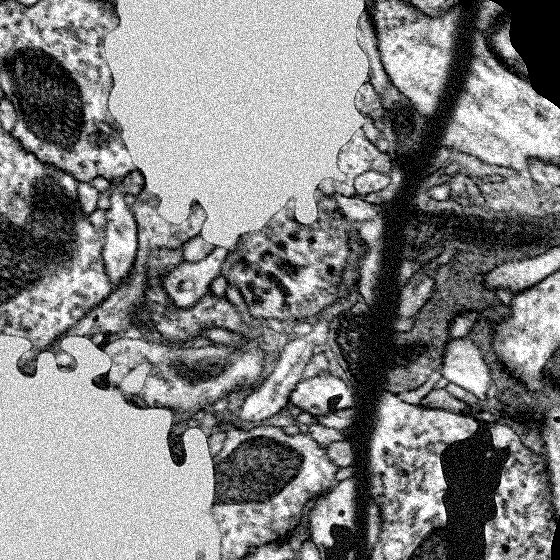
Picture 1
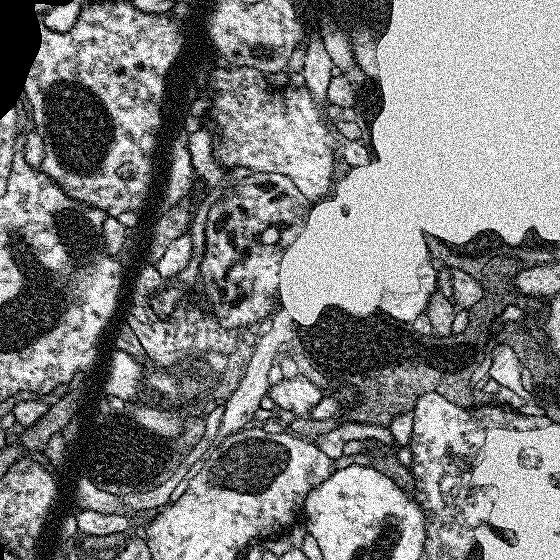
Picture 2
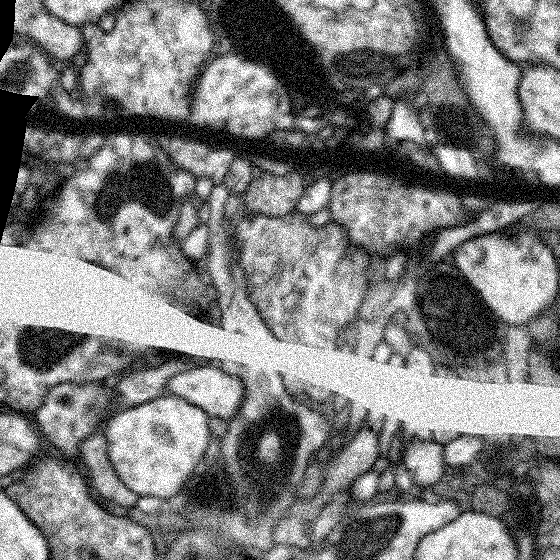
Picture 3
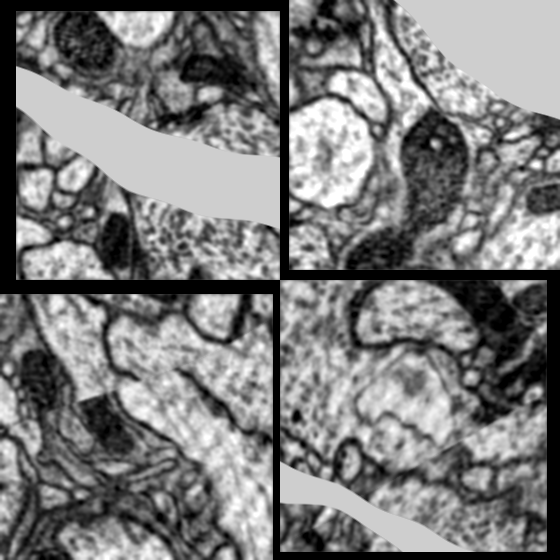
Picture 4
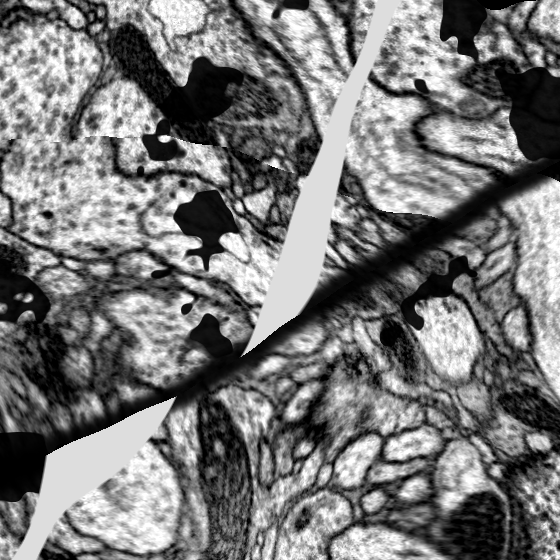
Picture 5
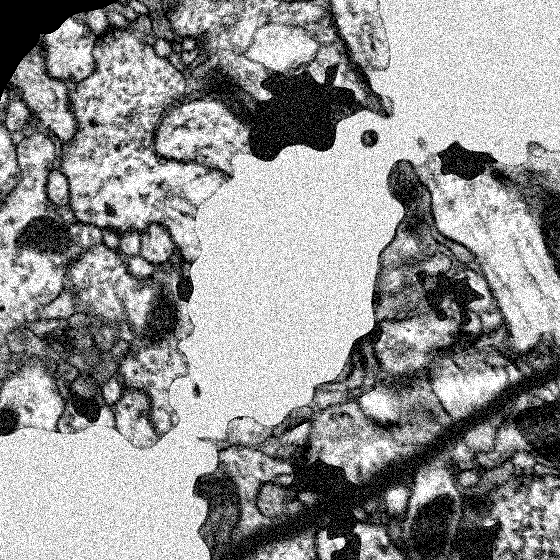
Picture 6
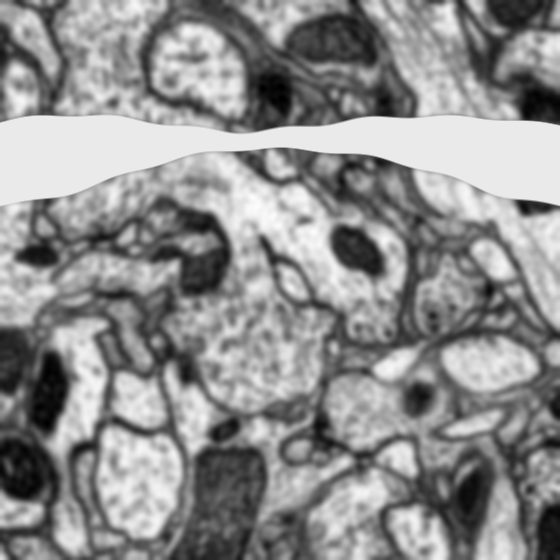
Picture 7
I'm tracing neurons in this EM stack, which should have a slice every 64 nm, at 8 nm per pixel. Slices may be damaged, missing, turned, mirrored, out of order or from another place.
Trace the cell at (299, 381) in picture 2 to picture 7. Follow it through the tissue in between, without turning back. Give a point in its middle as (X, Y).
(398, 456)

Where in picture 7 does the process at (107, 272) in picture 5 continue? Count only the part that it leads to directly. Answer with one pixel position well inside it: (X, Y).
(126, 235)

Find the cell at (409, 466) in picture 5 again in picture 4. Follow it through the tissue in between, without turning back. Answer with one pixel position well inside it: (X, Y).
(62, 202)

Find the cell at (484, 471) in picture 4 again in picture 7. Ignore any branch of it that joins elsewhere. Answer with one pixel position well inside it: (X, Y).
(294, 284)

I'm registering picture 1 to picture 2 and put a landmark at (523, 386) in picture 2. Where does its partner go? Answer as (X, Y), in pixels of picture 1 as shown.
(487, 390)

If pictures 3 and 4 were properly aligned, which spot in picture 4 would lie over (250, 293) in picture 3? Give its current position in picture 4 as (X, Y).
(400, 36)

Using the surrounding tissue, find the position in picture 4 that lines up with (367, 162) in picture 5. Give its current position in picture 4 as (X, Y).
(77, 367)

